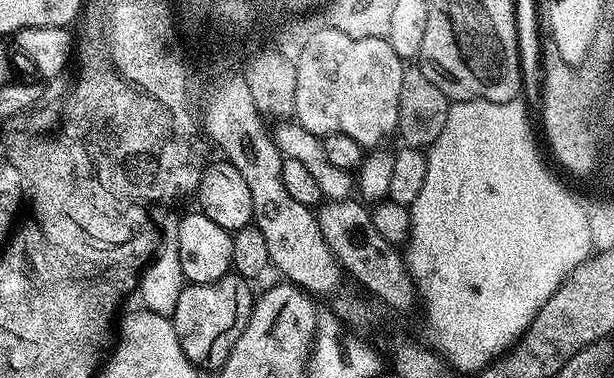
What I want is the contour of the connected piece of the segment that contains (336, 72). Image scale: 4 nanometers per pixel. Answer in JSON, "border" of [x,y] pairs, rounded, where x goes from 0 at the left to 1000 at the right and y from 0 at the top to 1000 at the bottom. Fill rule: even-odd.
{"border":[[[528,66],[523,69],[520,77],[523,77],[523,82],[511,85],[508,95],[507,90],[503,90],[500,101],[493,106],[492,119],[495,119],[495,127],[492,127],[489,140],[480,148],[480,156],[484,161],[484,241],[479,246],[479,278],[482,280],[479,302],[480,323],[487,325],[489,333],[498,339],[498,344],[505,352],[511,352],[513,357],[520,357],[523,362],[536,357],[537,352],[564,352],[570,362],[577,362],[577,373],[583,373],[583,384],[586,389],[591,389],[594,394],[617,392],[621,386],[617,384],[617,378],[622,376],[624,368],[632,368],[637,362],[637,357],[640,362],[647,354],[647,336],[650,331],[650,249],[656,225],[658,190],[661,185],[660,159],[651,156],[648,151],[648,140],[642,140],[642,130],[635,130],[635,119],[632,116],[630,101],[617,103],[616,98],[590,98],[588,103],[578,103],[577,98],[570,98],[564,87],[557,87],[550,77],[544,77],[542,71],[539,71],[539,66]]]}

